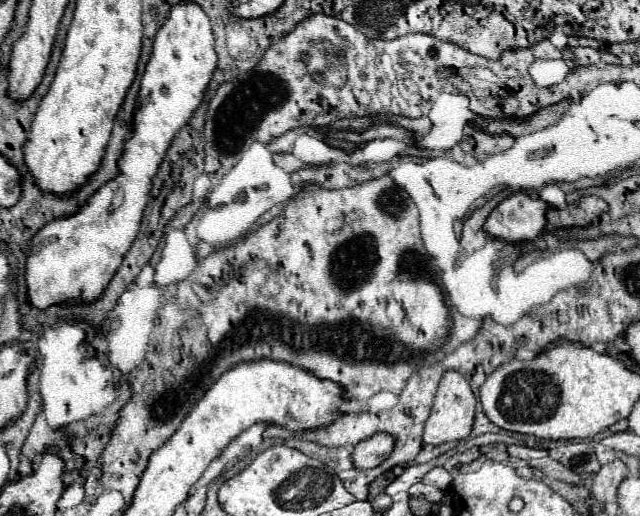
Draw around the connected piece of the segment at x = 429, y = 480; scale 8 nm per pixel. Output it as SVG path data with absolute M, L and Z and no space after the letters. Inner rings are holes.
M434 467L432 471L428 471L422 479L422 483L426 485L436 485L438 489L446 489L452 483L452 475L444 469L444 467Z

